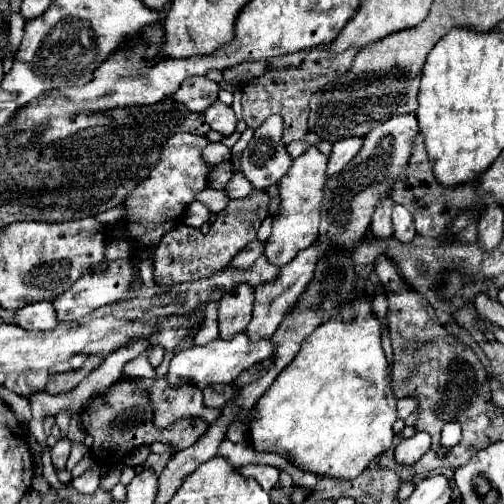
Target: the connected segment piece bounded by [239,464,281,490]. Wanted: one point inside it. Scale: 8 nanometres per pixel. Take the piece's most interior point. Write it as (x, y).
(266, 475)

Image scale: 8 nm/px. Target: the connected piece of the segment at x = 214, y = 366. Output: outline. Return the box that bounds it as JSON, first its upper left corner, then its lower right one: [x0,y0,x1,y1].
[167,332,275,388]

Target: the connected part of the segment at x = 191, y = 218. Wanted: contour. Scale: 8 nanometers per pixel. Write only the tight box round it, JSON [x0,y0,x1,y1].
[183,200,209,228]

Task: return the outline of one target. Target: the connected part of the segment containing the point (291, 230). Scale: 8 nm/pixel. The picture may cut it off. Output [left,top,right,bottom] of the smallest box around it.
[265,146,327,268]

